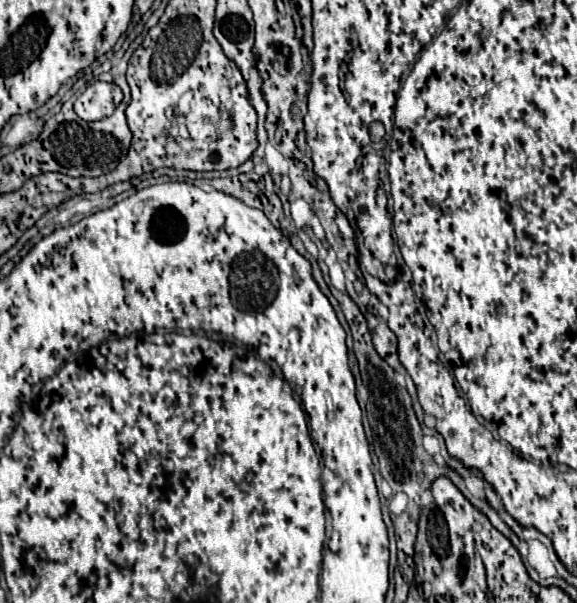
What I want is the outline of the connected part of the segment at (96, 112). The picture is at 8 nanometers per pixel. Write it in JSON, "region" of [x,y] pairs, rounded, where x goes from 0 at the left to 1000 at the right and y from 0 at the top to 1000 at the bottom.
{"region":[[[159,138],[139,158],[139,171],[128,171],[128,184],[146,201],[170,201],[198,184],[198,174],[211,167],[211,151],[198,138]]]}

